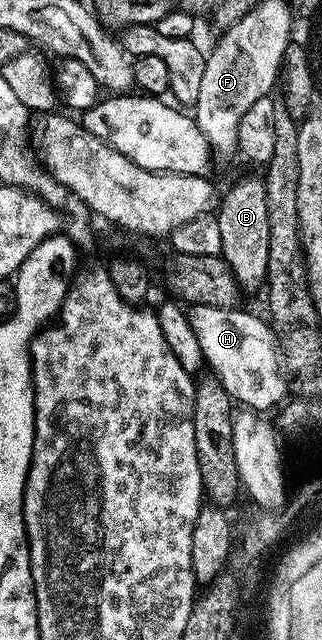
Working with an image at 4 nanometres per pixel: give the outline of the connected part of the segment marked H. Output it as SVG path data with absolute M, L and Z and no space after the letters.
M204 304L190 305L193 334L197 334L197 342L201 342L206 367L219 377L221 386L225 386L232 401L244 409L267 414L270 408L278 409L289 396L289 384L281 367L279 341L262 315L254 316L241 309L239 306L218 308Z

